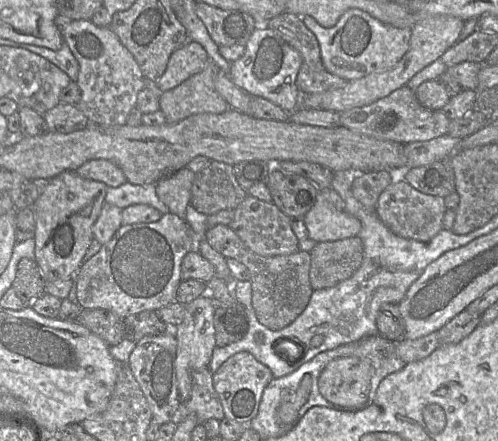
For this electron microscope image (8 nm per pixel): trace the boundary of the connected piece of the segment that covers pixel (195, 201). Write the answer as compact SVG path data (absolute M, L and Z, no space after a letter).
M210 161L195 173L190 205L209 216L225 209L235 210L247 195L238 184L232 165Z

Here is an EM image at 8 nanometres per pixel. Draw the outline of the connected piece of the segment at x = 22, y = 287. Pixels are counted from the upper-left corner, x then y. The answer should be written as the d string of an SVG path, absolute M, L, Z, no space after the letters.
M22 258L19 261L12 288L25 306L46 293L46 283L35 260Z

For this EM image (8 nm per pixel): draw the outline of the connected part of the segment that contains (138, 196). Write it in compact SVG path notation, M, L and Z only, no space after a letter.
M126 181L119 187L108 187L105 202L121 209L135 204L147 204L156 208L162 215L169 213L169 208L156 194L155 183L135 185Z

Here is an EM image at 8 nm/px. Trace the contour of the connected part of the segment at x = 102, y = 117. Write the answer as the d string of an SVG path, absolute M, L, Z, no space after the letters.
M72 20L63 31L63 39L79 63L76 83L81 90L81 100L77 107L89 119L90 124L101 127L126 124L130 111L136 106L139 92L145 88L145 77L133 55L109 27L98 27L91 20Z

